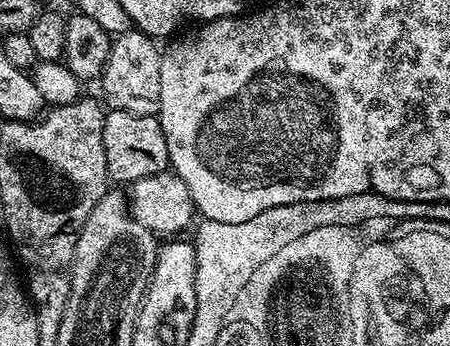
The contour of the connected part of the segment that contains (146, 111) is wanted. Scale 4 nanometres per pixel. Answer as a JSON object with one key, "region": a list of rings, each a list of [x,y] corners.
{"region":[[[138,30],[116,35],[111,41],[109,62],[101,77],[103,96],[108,109],[125,110],[129,114],[153,116],[161,102],[161,48],[152,37]]]}

